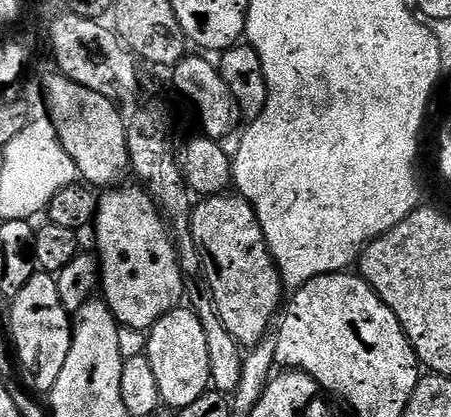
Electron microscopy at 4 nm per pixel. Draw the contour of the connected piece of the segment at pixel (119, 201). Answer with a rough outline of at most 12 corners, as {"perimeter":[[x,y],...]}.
{"perimeter":[[147,188],[101,192],[100,289],[123,328],[185,300]]}

